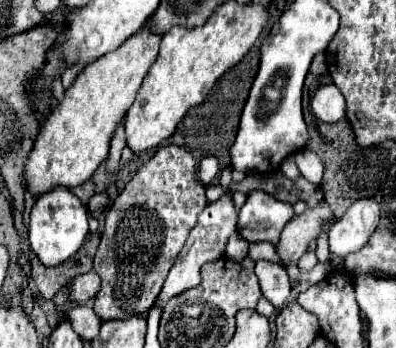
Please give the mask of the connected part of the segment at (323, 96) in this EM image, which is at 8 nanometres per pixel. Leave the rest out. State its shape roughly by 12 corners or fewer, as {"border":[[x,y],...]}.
{"border":[[334,83],[314,93],[312,111],[324,123],[338,123],[346,111]]}

